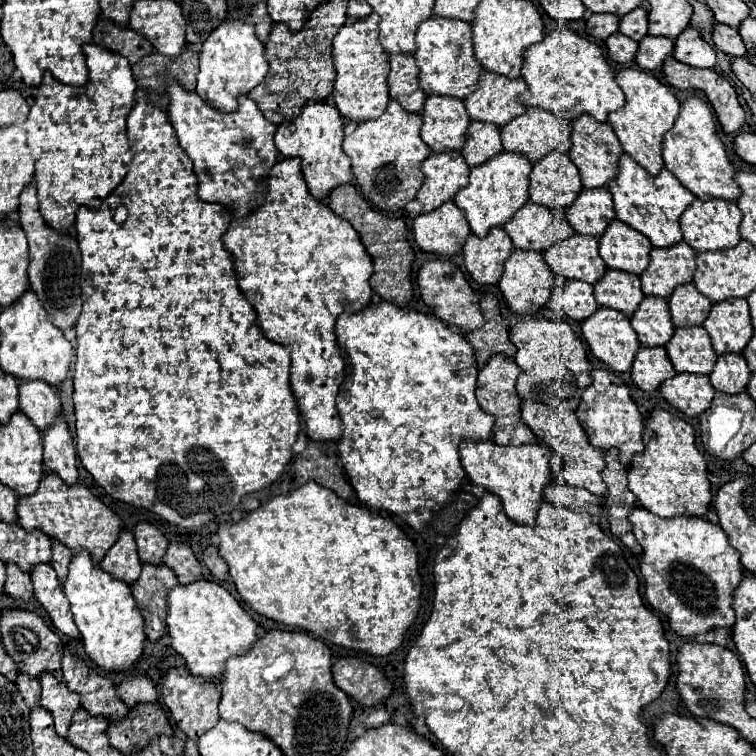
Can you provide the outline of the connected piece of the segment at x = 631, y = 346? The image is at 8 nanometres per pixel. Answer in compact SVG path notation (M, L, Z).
M600 307L582 323L582 333L596 359L608 365L610 371L626 373L632 369L640 341L632 331L630 319L620 311Z

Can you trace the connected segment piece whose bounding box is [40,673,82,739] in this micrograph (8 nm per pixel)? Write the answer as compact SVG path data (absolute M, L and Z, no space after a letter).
M44 673L40 677L40 685L42 685L42 701L40 701L40 705L46 711L52 713L56 735L66 739L70 719L72 719L74 711L78 711L82 707L80 695L72 693L64 683L58 683L52 673Z

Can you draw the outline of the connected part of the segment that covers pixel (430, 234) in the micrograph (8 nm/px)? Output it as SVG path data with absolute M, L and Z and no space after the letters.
M446 201L444 207L420 215L414 221L414 241L418 247L442 257L462 253L464 241L470 233L464 213L452 201Z

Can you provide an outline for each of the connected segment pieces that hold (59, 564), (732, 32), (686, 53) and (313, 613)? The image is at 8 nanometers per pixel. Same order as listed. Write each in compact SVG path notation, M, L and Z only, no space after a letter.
M54 541L54 545L52 545L52 561L50 561L50 565L54 567L54 571L58 573L58 581L64 585L64 581L66 581L66 575L68 575L68 565L70 565L70 559L72 559L72 551L66 547L66 545L62 545L62 543L58 543L58 541Z
M714 23L712 41L720 51L724 51L730 57L744 57L746 55L746 47L744 47L736 27L726 27L722 23Z
M694 27L684 29L682 35L676 39L672 57L680 63L686 63L686 65L698 67L698 69L714 69L714 65L716 65L714 49L700 37L698 29L694 29Z
M310 481L304 487L288 493L288 495L278 495L270 501L266 501L264 505L260 505L256 511L248 513L242 521L238 523L220 523L218 527L218 537L220 537L220 547L218 553L222 555L222 559L228 563L230 567L230 577L234 579L236 591L242 597L242 601L254 609L256 613L276 621L276 623L284 623L288 627L296 627L302 629L314 637L320 637L328 643L334 643L338 647L350 649L350 651L360 651L360 653L368 653L372 657L386 657L392 651L396 651L402 641L406 631L412 627L412 623L418 617L418 609L420 609L420 593L422 593L422 579L418 575L418 559L416 559L416 547L414 543L398 529L398 525L390 519L390 517L382 517L378 513L372 513L364 507L358 505L350 505L344 499L340 499L338 495L334 495L334 491L320 487L318 483Z

